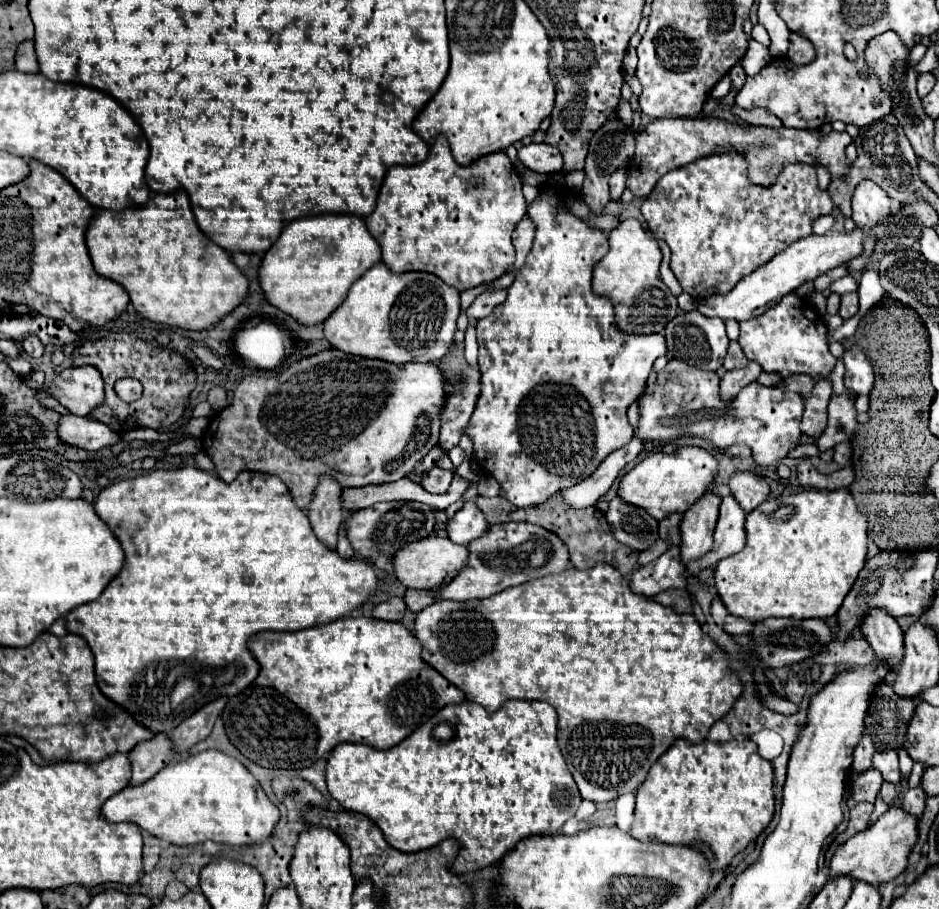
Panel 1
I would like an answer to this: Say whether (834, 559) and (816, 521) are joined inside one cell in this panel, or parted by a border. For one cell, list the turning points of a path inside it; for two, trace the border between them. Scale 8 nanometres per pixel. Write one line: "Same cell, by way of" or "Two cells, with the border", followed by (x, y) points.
Same cell, by way of (817, 554)

